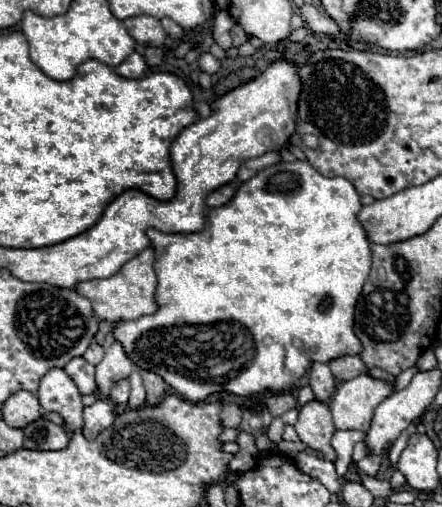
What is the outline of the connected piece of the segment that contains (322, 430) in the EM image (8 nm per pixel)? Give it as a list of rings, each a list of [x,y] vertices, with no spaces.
[[[313,400],[301,406],[295,430],[299,434],[299,440],[307,448],[321,452],[327,460],[335,460],[335,450],[331,446],[331,436],[335,432],[335,426],[331,420],[331,410],[323,402]]]

